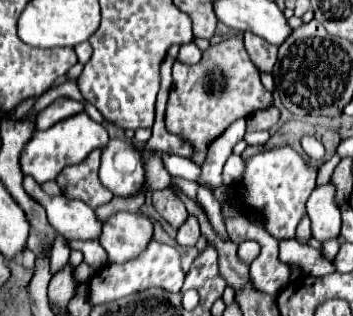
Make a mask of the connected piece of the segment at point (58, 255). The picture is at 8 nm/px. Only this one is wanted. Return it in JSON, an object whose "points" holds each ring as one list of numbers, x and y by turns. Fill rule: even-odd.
{"points":[[57,234,55,244,51,248,51,274,57,274,61,268,65,268,67,260,69,260,69,252,71,250,67,246,67,240]]}

